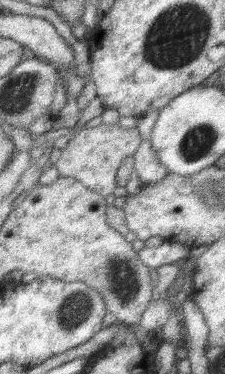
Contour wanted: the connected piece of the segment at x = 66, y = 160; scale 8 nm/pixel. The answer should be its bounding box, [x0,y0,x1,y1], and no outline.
[55,123,143,197]

